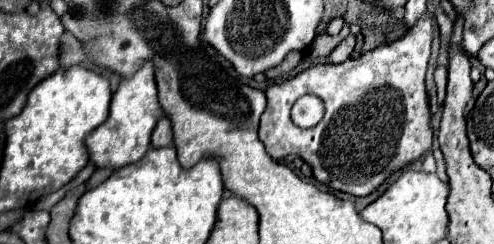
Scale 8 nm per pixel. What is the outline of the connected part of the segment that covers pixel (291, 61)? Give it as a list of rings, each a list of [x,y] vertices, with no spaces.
[[[291,50],[291,52],[285,56],[285,60],[283,60],[281,64],[277,64],[275,68],[267,70],[267,72],[265,72],[265,76],[271,80],[271,78],[277,78],[277,76],[281,76],[281,74],[287,74],[287,72],[291,72],[291,70],[299,64],[299,60],[301,60],[301,58],[303,58],[303,54],[301,54],[301,52]]]

